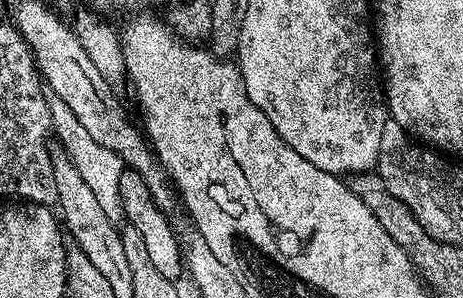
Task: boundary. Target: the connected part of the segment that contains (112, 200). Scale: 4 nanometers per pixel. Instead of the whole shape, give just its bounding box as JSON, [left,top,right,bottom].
[47,95,125,222]

